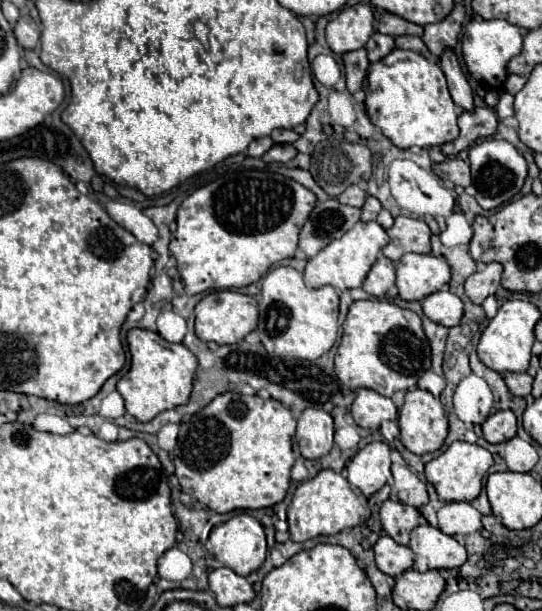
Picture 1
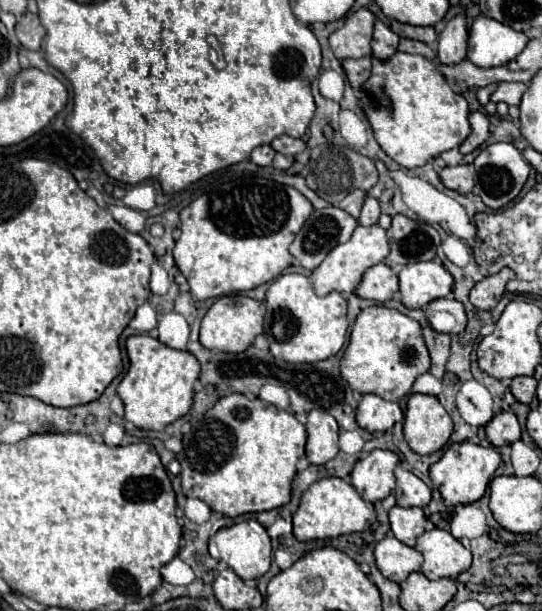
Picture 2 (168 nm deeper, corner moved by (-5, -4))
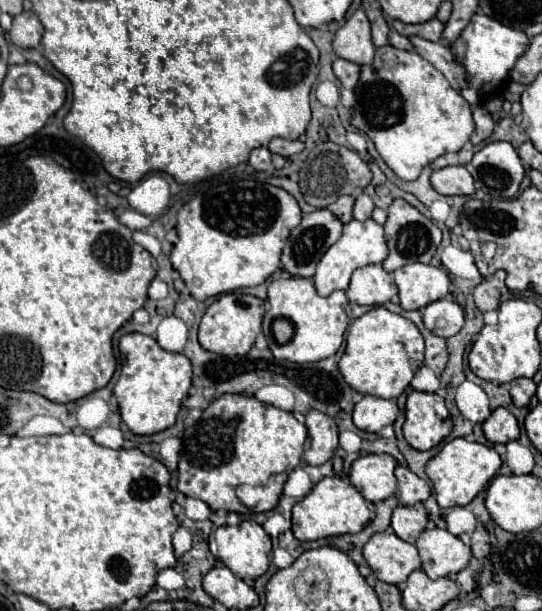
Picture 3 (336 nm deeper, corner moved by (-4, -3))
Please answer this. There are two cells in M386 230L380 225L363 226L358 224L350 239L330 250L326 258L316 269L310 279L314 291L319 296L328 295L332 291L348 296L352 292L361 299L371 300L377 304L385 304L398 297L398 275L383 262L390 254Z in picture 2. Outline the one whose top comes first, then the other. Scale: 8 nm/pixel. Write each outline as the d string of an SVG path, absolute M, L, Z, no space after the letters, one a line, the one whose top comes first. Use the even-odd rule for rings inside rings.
M358 224L350 239L330 250L326 258L316 269L313 269L310 279L314 291L319 296L328 295L332 291L348 296L355 292L366 270L383 262L390 254L386 230L380 225L363 226Z
M381 262L370 267L362 275L362 280L356 287L355 295L361 299L384 305L385 302L398 297L398 281L397 271Z

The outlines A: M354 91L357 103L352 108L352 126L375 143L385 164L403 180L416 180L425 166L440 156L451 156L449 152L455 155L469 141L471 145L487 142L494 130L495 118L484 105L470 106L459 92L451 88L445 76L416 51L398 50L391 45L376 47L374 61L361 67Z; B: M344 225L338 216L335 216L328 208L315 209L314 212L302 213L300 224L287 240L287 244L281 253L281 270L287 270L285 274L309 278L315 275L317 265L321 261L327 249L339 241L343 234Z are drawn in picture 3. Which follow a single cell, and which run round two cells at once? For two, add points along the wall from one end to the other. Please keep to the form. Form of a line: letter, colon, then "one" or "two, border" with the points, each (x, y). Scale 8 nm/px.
A: two, border (472, 106), (471, 116), (474, 121), (474, 129), (469, 138), (470, 140)
B: one

